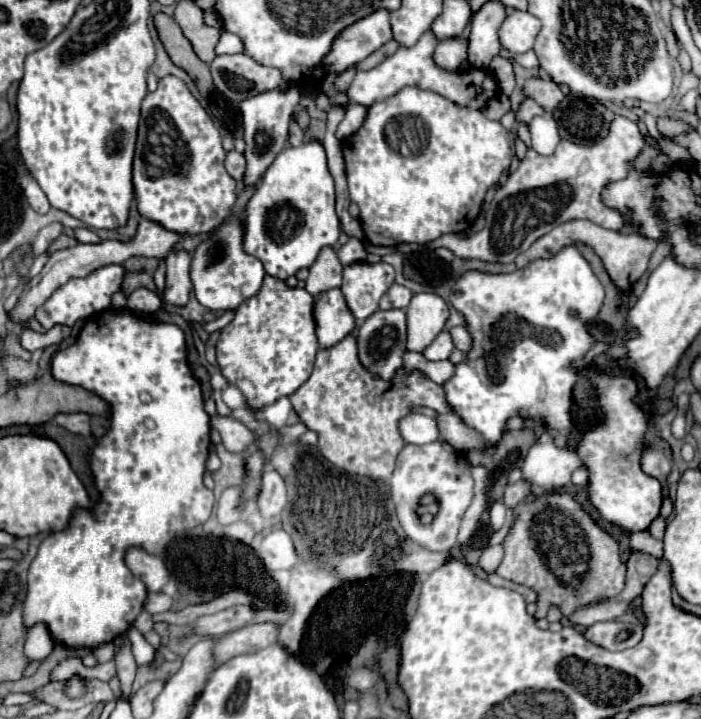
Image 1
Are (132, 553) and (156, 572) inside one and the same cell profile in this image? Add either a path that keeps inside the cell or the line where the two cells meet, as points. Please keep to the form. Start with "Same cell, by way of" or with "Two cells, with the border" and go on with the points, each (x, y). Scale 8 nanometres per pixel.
Same cell, by way of (142, 567)

